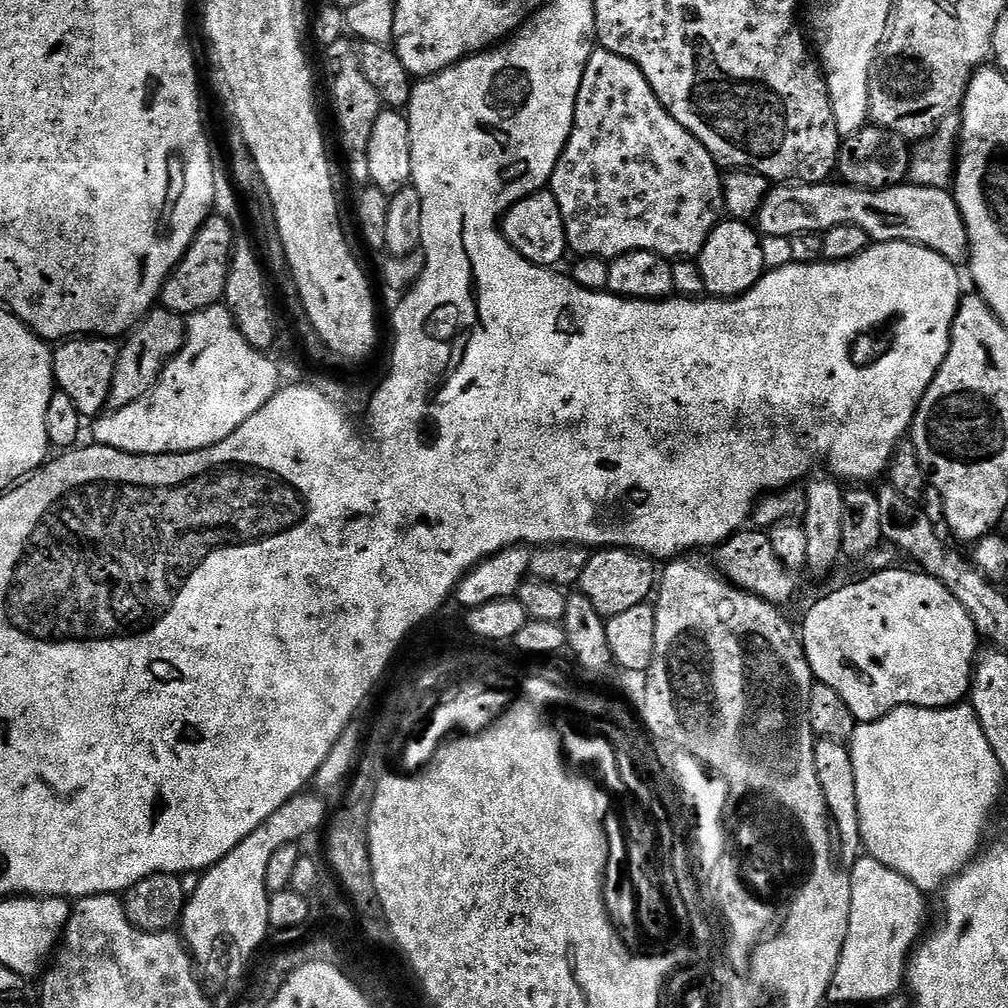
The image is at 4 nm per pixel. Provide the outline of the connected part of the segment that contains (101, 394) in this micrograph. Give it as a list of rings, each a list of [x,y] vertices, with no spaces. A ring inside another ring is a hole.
[[[77,336],[55,345],[52,354],[52,378],[55,387],[66,393],[81,416],[91,418],[108,408],[114,366],[120,353],[117,341],[106,336]]]

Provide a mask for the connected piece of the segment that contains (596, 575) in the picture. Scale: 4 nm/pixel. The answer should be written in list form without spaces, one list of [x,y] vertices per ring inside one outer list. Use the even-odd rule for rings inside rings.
[[[605,548],[596,550],[589,555],[586,562],[586,570],[582,570],[578,590],[586,598],[590,598],[591,605],[602,617],[622,614],[634,606],[645,603],[657,591],[658,588],[658,568],[654,563],[653,557],[644,555],[643,552],[633,552],[630,548]]]

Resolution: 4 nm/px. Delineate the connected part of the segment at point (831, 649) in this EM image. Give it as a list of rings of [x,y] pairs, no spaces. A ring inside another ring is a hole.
[[[893,566],[873,571],[868,575],[872,576],[858,581],[857,584],[848,584],[845,588],[840,588],[837,592],[832,592],[829,596],[822,597],[805,614],[802,643],[806,658],[812,667],[813,677],[819,683],[830,686],[833,690],[838,690],[839,696],[846,701],[846,706],[850,706],[850,714],[854,714],[854,718],[858,722],[881,720],[883,716],[890,714],[896,708],[950,708],[961,703],[969,695],[978,653],[982,648],[980,647],[980,644],[982,645],[981,637],[976,631],[970,614],[966,614],[966,606],[962,606],[962,602],[958,602],[958,598],[954,598],[950,594],[950,590],[946,590],[946,586],[942,586],[942,582],[938,582],[934,577],[928,576],[925,572],[919,570],[911,572],[908,568]]]

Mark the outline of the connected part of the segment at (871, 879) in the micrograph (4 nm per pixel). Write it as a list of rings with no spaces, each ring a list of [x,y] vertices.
[[[867,854],[861,855],[850,875],[850,926],[838,970],[834,970],[832,985],[828,987],[828,1000],[836,1004],[883,1002],[905,987],[910,957],[926,932],[927,899],[914,882]]]

